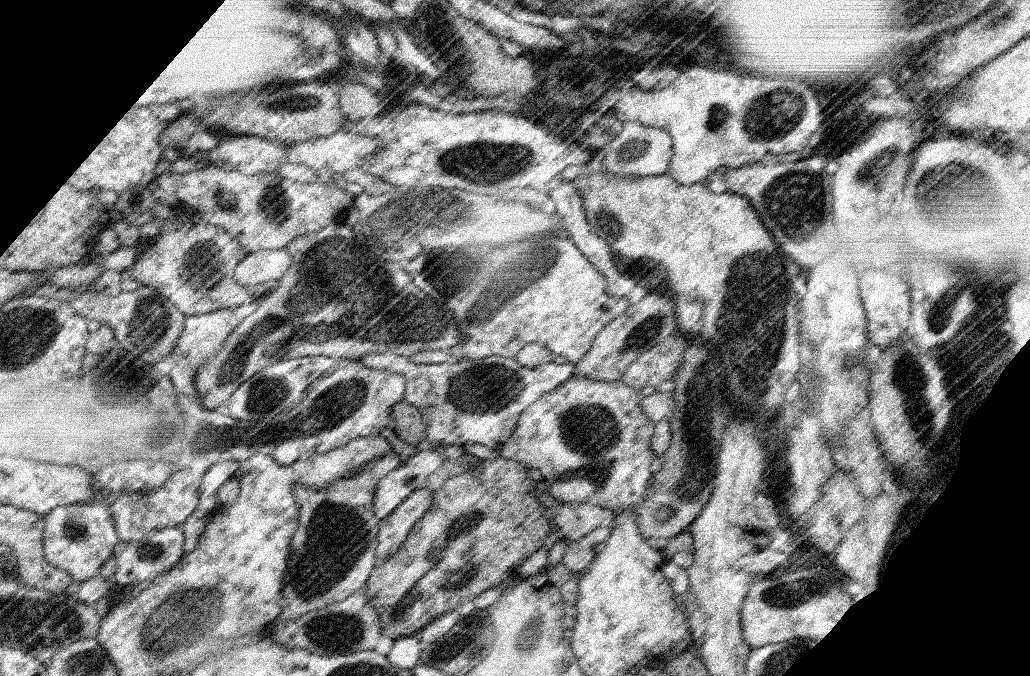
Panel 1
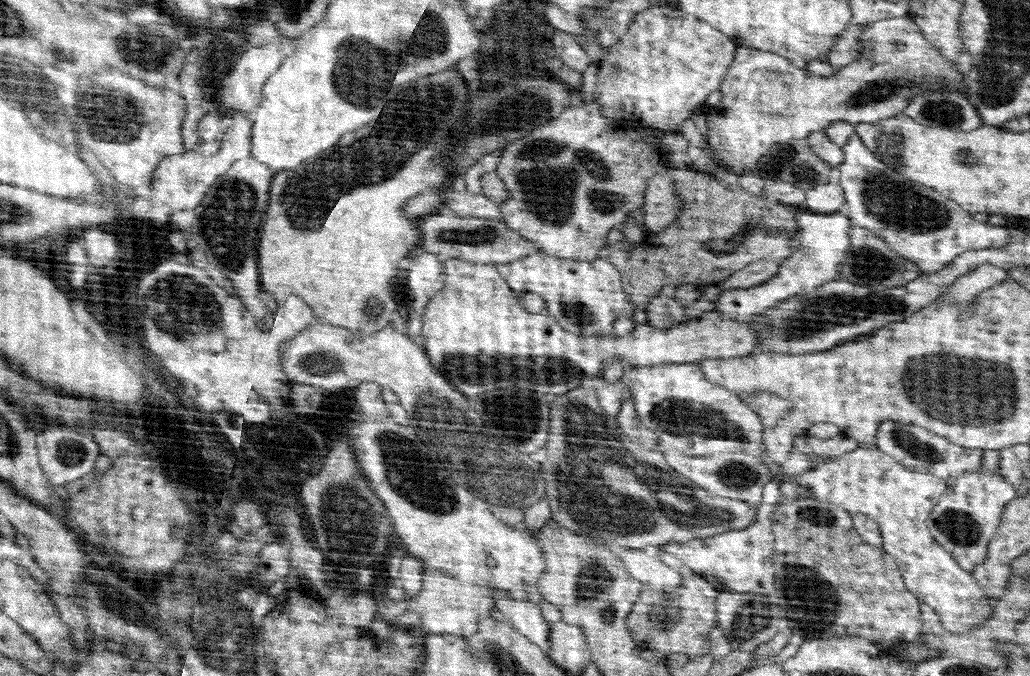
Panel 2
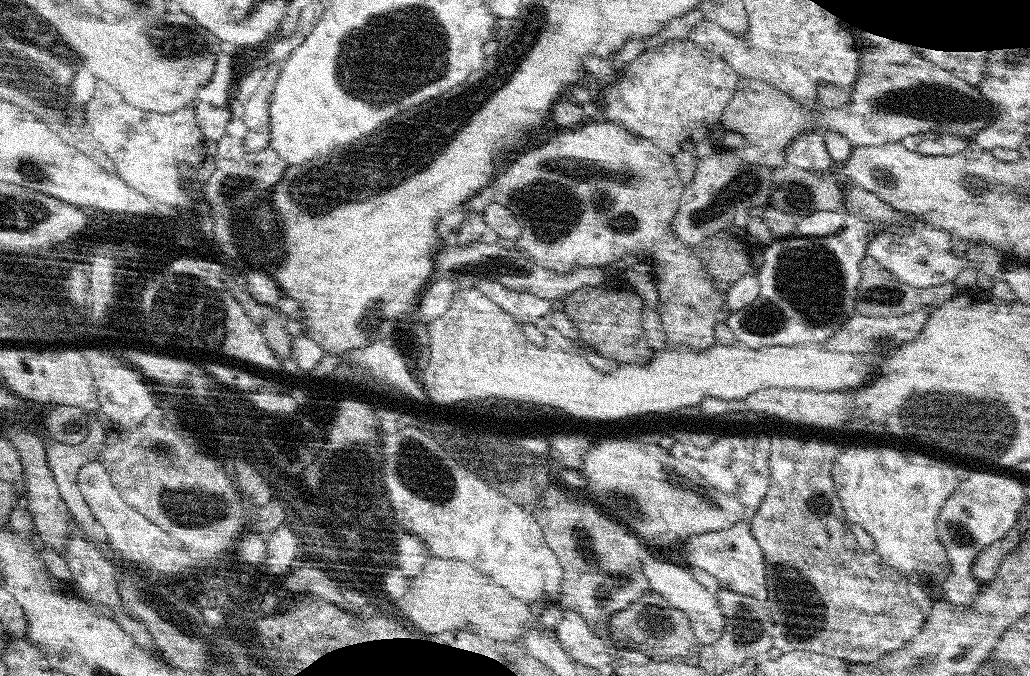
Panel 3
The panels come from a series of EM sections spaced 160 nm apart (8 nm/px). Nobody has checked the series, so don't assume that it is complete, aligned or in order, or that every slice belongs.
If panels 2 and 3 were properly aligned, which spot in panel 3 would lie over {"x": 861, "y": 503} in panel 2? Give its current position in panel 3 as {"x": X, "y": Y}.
{"x": 858, "y": 500}

